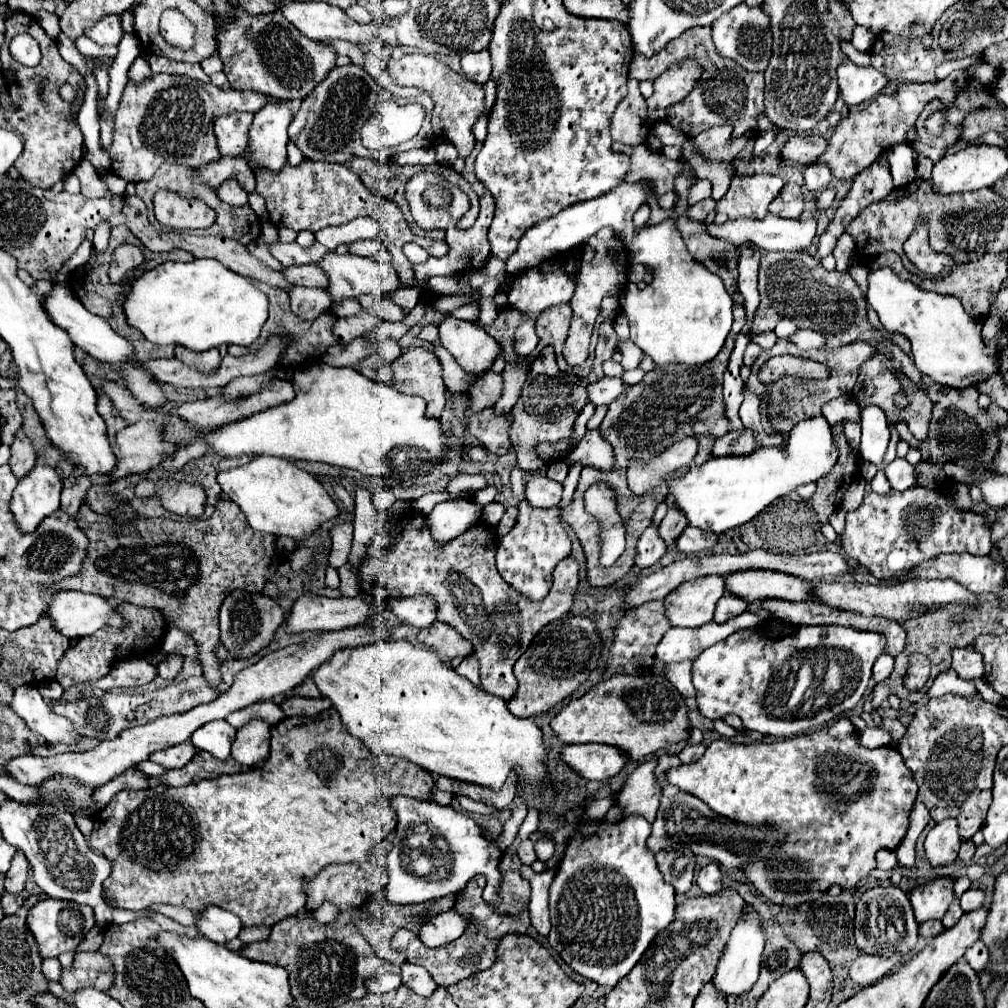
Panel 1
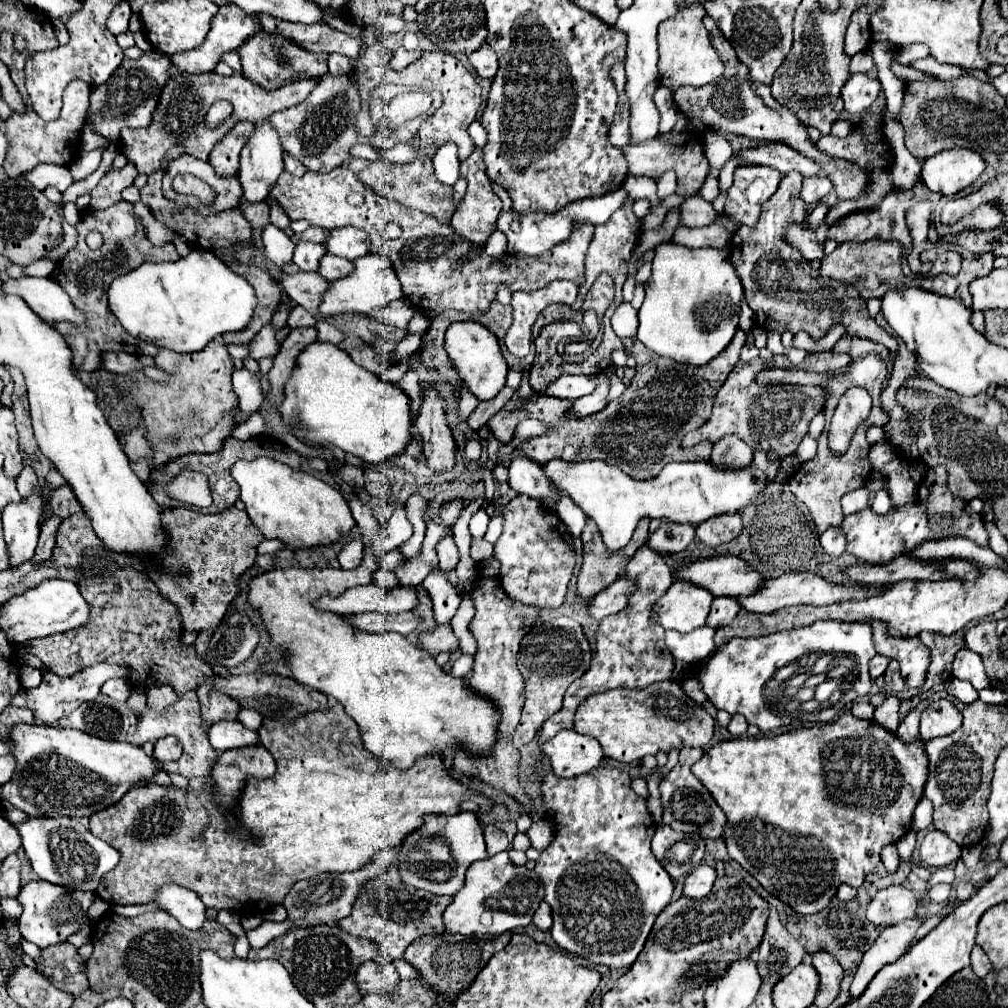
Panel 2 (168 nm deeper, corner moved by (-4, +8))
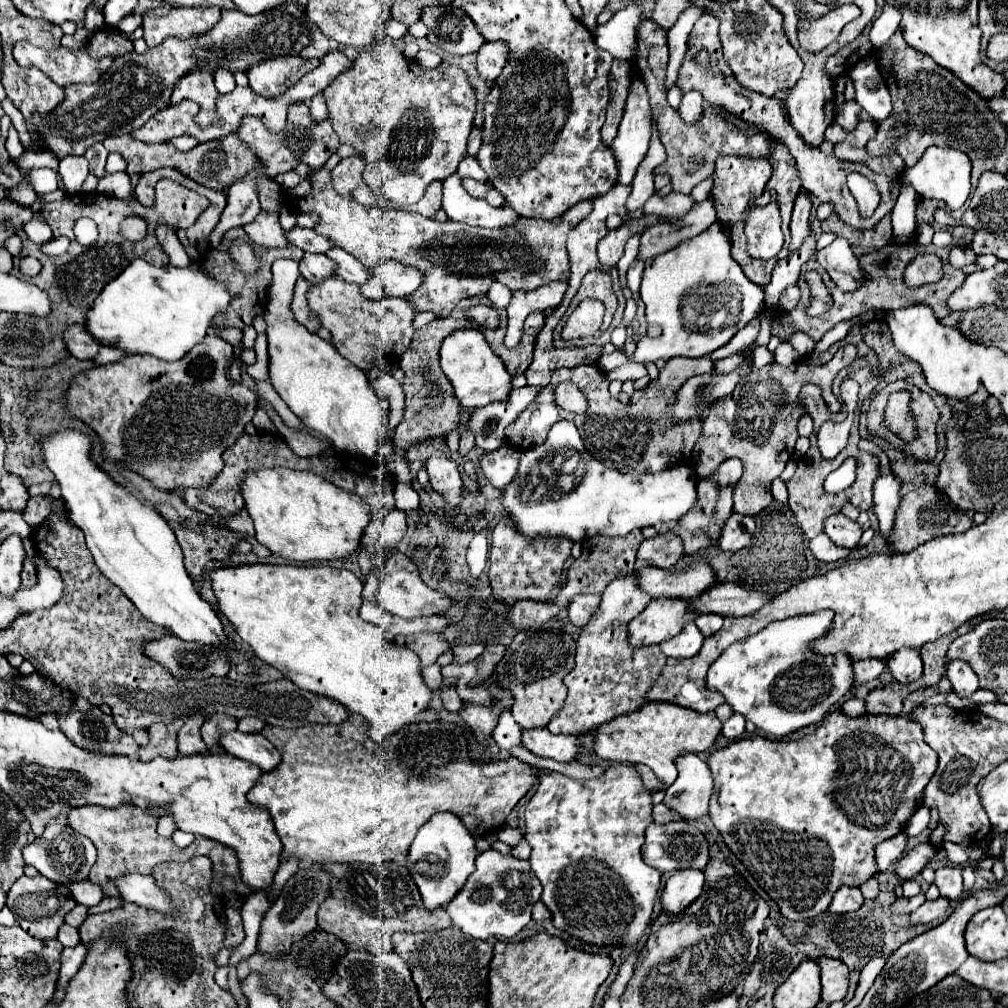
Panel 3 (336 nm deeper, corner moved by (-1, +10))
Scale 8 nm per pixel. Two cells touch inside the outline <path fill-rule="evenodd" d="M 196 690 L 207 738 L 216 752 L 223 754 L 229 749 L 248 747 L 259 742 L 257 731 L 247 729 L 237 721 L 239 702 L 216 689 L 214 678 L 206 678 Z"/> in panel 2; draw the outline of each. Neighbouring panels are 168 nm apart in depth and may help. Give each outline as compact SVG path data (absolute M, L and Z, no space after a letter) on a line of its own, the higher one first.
M206 678L199 685L197 696L200 699L200 712L205 725L212 725L221 720L235 721L240 711L240 704L214 686L214 678Z
M221 720L206 726L209 743L219 754L229 749L248 747L259 742L257 731L247 729L239 721Z

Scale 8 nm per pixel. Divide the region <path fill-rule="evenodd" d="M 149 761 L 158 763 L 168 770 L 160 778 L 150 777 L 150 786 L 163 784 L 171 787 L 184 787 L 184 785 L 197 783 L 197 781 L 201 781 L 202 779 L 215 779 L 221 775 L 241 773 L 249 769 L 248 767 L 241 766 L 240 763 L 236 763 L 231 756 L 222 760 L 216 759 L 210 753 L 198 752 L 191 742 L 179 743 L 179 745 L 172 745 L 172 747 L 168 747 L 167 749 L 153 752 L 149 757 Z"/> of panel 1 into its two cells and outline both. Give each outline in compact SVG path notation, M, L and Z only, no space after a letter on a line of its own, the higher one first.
M191 742L179 743L179 745L172 745L167 749L153 752L149 761L158 763L167 770L181 769L194 758L196 752L197 750Z
M196 752L194 758L181 769L168 770L160 778L150 777L150 786L163 784L171 787L184 787L202 779L215 779L221 775L248 771L248 767L236 763L231 756L227 759L216 759L210 753Z

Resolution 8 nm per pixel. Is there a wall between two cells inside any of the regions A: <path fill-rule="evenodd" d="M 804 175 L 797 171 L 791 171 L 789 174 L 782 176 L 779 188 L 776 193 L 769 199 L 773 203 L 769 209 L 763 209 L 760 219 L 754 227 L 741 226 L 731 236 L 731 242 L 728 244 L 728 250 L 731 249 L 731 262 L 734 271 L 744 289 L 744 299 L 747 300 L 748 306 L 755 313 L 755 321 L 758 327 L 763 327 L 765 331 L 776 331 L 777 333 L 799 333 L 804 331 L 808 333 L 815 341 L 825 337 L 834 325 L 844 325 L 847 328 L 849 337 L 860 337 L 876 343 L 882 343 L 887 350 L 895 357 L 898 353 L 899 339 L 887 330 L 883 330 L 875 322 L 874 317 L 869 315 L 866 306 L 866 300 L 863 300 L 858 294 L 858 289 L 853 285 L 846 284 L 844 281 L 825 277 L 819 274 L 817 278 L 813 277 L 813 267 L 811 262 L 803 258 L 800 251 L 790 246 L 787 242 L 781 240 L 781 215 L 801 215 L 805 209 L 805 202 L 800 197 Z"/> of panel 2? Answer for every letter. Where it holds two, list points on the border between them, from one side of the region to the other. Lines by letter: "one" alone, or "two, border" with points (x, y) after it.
A: one

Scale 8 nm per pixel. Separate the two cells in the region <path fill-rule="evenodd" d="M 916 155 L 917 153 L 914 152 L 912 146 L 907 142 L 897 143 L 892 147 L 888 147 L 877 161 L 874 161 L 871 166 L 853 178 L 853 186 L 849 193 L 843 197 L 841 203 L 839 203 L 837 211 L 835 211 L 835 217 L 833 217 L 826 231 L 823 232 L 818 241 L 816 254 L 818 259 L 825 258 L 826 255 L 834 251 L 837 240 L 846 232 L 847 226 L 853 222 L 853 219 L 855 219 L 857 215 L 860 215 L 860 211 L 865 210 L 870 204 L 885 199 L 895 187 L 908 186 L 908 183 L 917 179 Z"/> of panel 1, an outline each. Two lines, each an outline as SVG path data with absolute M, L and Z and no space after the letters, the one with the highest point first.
M907 142L897 143L884 152L883 156L889 163L895 187L908 186L908 183L917 179L916 155L917 153Z
M883 155L879 157L871 166L857 174L856 177L853 178L852 184L853 186L849 193L847 193L841 200L841 203L839 203L837 211L835 211L835 217L833 217L826 231L823 232L818 241L816 254L818 259L825 258L826 255L834 251L837 240L846 232L847 226L853 222L853 219L855 219L857 215L860 215L860 211L865 210L870 204L885 199L885 197L894 190L895 186L890 173L889 163L887 163L887 158Z

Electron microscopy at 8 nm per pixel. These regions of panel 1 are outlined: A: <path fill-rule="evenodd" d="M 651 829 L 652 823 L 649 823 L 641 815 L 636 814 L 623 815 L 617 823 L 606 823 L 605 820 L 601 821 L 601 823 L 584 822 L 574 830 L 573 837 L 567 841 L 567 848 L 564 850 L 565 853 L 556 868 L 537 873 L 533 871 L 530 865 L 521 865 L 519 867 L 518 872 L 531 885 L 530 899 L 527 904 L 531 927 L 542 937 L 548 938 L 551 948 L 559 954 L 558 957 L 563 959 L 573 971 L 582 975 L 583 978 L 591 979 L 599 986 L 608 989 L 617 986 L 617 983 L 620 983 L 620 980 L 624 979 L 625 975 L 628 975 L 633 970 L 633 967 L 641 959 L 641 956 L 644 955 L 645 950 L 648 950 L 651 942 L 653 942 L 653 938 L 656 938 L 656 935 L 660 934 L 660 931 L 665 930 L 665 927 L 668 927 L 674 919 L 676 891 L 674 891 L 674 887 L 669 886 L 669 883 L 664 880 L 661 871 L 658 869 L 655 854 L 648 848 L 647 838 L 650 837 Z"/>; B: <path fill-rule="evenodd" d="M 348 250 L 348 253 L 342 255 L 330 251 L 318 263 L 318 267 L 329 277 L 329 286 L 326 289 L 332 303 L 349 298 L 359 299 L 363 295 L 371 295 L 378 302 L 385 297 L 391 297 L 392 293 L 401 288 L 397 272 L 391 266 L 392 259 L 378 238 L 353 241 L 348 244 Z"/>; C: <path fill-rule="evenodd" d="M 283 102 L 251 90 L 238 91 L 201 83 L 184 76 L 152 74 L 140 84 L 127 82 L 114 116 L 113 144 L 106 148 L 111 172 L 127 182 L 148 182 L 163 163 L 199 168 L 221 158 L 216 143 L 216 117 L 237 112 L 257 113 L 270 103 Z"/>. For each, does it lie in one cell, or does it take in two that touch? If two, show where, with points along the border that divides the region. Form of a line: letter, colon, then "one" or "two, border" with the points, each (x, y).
A: two, border (556, 868), (548, 886), (547, 905), (551, 925), (548, 937)
B: two, border (348, 253), (369, 258), (390, 264)
C: one

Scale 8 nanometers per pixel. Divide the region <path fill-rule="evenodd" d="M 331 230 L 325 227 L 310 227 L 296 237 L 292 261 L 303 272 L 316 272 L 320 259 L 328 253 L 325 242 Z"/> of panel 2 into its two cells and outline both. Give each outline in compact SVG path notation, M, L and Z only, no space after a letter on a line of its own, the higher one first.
M310 227L307 228L304 233L300 233L299 236L296 237L296 239L325 244L325 242L327 242L327 239L329 238L330 233L331 230L326 229L325 227Z
M297 240L292 261L303 272L316 272L320 259L328 253L324 243Z

